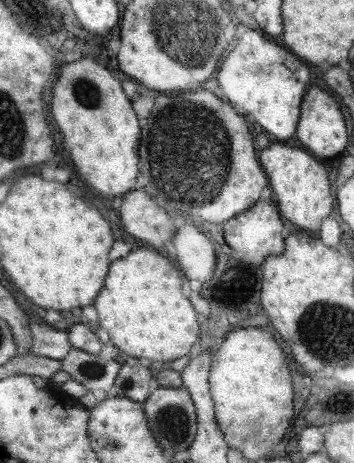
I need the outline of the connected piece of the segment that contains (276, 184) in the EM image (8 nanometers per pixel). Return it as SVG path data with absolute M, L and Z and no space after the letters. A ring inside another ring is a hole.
M285 142L270 143L260 153L261 165L265 173L269 174L270 187L276 195L282 217L286 217L292 229L319 232L322 220L330 217L334 207L334 197L330 193L330 181L326 169L306 151L288 147Z

